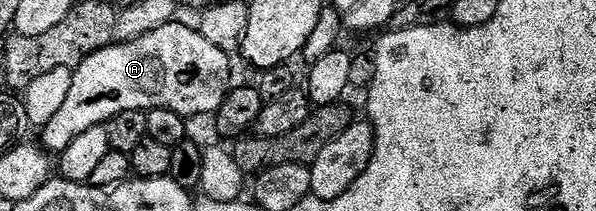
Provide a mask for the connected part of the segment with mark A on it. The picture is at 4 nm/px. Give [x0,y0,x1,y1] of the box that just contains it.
[41,23,232,155]

